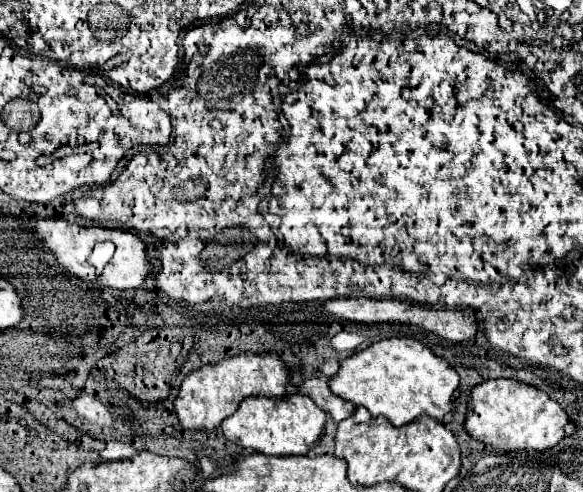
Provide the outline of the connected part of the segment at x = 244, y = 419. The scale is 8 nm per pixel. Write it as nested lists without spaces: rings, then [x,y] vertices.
[[[294,393],[278,399],[268,397],[248,397],[236,413],[222,421],[222,433],[232,443],[258,451],[264,455],[304,455],[312,449],[312,445],[320,439],[324,431],[326,413],[314,405],[314,401],[306,395]]]

